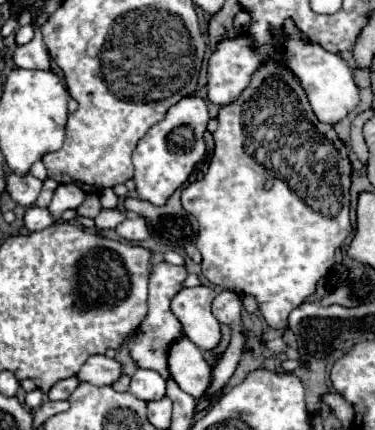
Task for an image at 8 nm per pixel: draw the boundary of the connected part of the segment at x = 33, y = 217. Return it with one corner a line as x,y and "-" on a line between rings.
31,206
27,208
25,212
25,226
29,232
37,232
37,230
43,230
47,226
51,226
55,220
53,220
53,214
49,212
49,208
39,208
39,206

